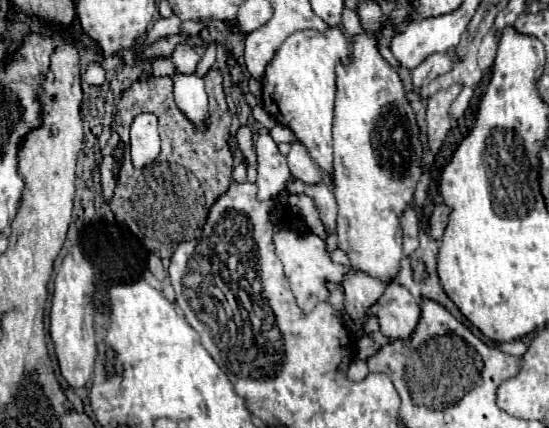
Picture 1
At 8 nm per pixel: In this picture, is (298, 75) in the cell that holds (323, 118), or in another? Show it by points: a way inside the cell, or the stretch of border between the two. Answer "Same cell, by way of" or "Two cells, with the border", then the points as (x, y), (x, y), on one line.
Same cell, by way of (320, 118)

